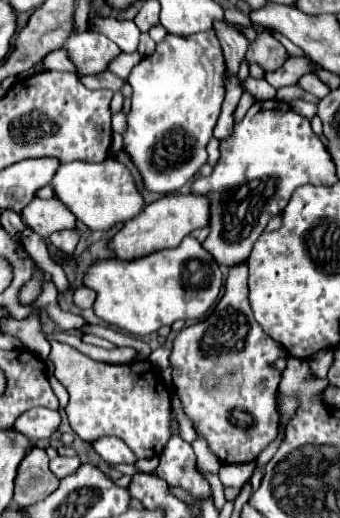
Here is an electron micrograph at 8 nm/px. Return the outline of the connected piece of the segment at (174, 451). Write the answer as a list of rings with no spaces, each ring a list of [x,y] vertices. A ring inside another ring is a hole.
[[[173,415],[173,437],[165,445],[165,449],[159,457],[159,467],[155,469],[155,475],[165,479],[169,485],[179,485],[179,487],[187,489],[197,499],[211,495],[209,483],[195,469],[193,447],[179,437],[175,415]]]

